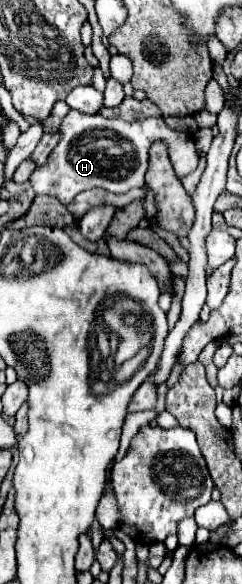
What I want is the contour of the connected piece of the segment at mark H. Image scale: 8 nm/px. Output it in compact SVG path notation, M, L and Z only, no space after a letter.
M71 110L61 122L59 136L59 144L49 154L47 164L31 174L31 186L35 194L55 196L63 206L71 204L79 192L91 188L105 188L115 194L123 194L131 188L141 188L147 170L149 148L157 140L167 144L167 152L177 178L193 172L199 162L195 136L191 132L169 128L163 118L125 122L121 118L105 118L101 114L89 116Z

